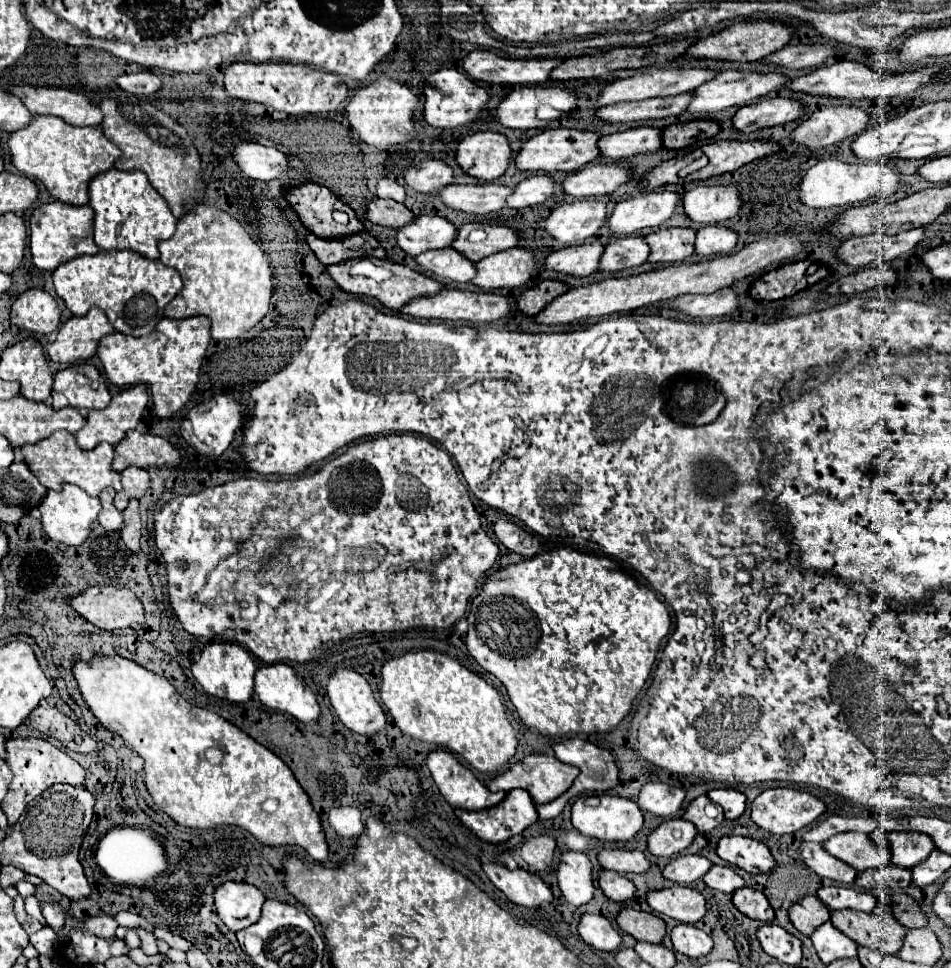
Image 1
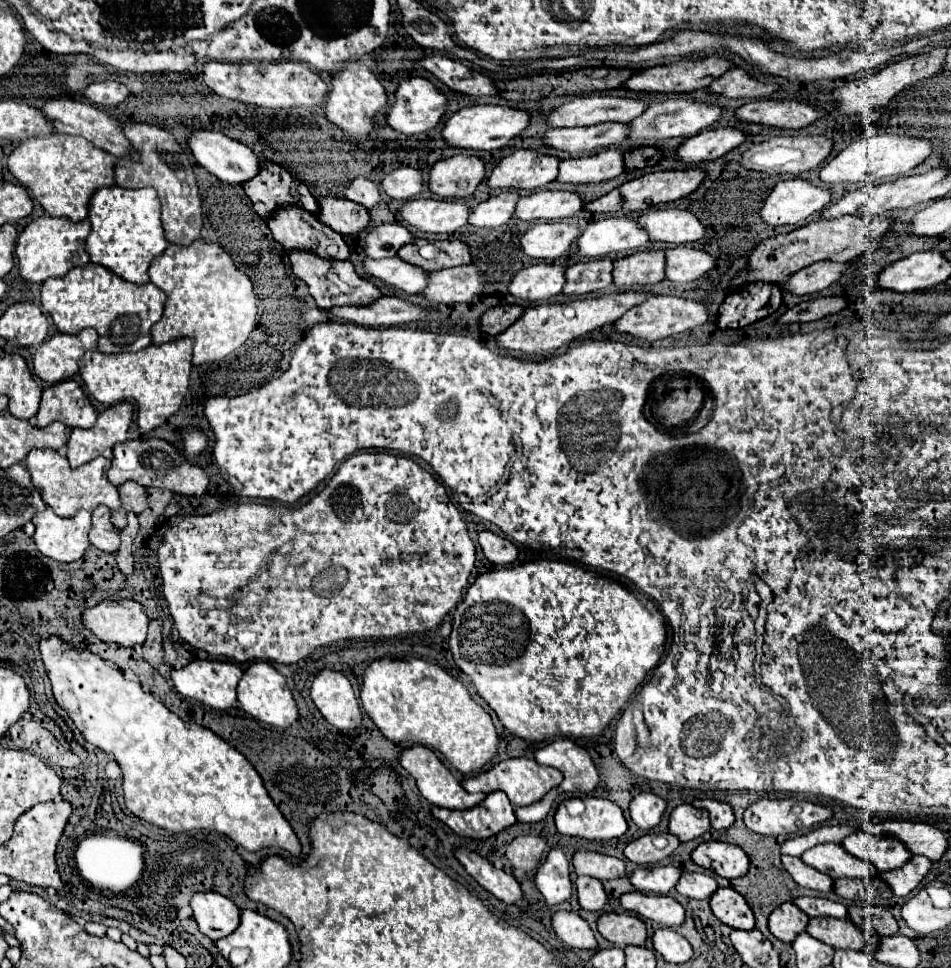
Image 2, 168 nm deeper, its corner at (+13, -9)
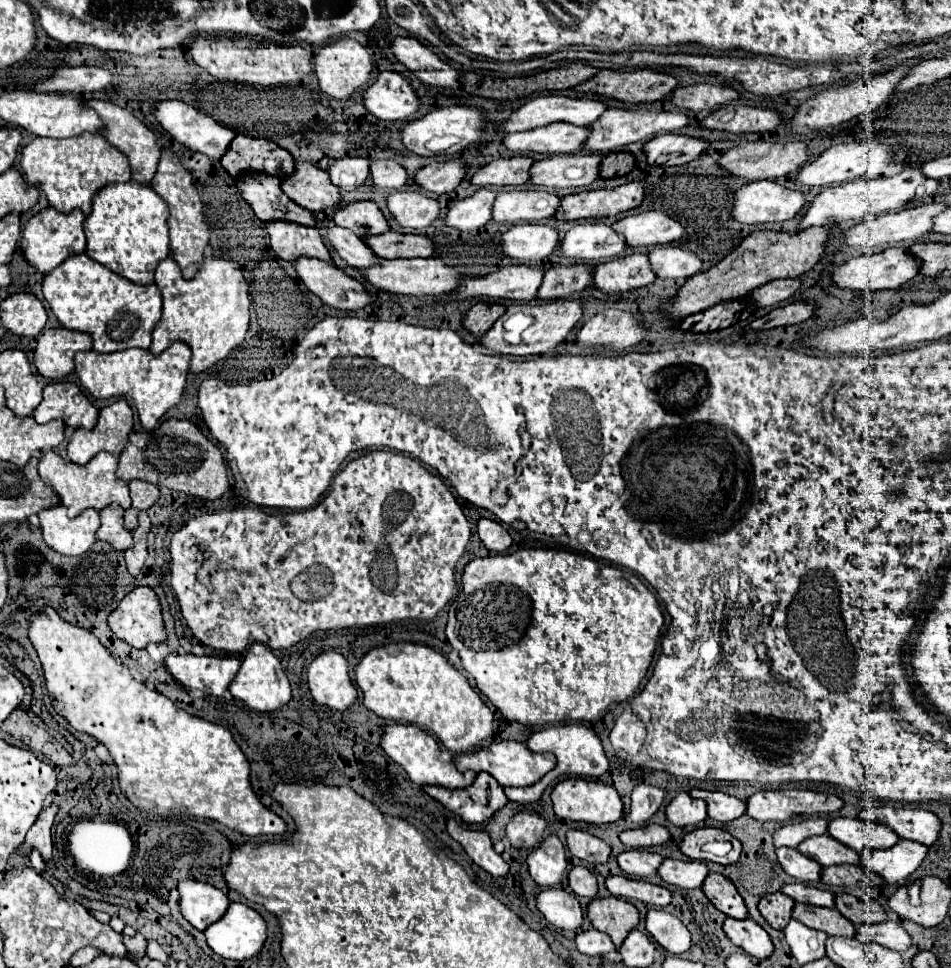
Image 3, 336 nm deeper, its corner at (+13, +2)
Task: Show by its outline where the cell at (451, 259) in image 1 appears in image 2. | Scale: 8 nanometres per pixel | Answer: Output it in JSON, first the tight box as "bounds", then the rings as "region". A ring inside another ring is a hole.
{"bounds":[364,257,430,293],"region":[[[398,257],[394,259],[366,259],[364,261],[366,273],[390,283],[394,287],[400,287],[406,293],[420,293],[426,289],[426,279],[430,279],[428,271],[422,271],[420,267],[414,267],[412,263],[406,263]]]}

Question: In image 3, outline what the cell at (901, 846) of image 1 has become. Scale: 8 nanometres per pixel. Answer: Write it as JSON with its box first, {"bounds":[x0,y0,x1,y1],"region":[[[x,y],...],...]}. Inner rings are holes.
{"bounds":[826,818,898,854],"region":[[[834,818],[830,820],[826,834],[860,854],[870,848],[890,848],[898,842],[898,836],[890,828],[860,818]]]}

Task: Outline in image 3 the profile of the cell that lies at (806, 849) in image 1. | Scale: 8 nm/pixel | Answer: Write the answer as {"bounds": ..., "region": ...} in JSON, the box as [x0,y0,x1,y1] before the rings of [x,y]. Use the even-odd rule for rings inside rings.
{"bounds":[776,848,822,882],"region":[[[778,848],[776,856],[788,876],[802,880],[802,882],[818,882],[820,880],[822,866],[816,860],[800,854],[796,848]]]}

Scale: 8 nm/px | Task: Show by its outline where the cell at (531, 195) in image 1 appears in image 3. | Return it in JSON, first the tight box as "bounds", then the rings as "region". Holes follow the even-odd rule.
{"bounds":[444,188,496,232],"region":[[[484,188],[476,190],[472,196],[448,208],[448,214],[444,216],[444,224],[460,232],[470,232],[484,226],[490,220],[494,198],[496,198],[496,192],[490,192]]]}

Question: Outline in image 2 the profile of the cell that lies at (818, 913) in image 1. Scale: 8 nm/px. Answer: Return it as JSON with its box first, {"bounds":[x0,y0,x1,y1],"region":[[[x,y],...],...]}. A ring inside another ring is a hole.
{"bounds":[768,903,810,943],"region":[[[782,903],[778,909],[772,911],[768,927],[776,939],[792,943],[802,931],[806,931],[804,927],[808,925],[808,921],[810,917],[804,911],[800,911],[792,903]]]}

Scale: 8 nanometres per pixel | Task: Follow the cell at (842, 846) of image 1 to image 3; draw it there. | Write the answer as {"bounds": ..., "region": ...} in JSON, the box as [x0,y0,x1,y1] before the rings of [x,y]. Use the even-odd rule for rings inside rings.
{"bounds":[798,836,860,866],"region":[[[810,836],[804,842],[798,844],[798,850],[808,856],[818,860],[822,866],[832,866],[832,864],[860,864],[860,854],[854,852],[852,848],[846,848],[844,844],[834,842],[830,836]]]}

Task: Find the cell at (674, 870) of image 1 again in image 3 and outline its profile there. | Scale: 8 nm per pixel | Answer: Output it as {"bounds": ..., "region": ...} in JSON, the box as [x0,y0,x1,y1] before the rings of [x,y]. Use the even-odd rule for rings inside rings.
{"bounds":[616,850,662,878],"region":[[[626,850],[618,854],[616,862],[624,870],[624,874],[634,878],[646,878],[650,874],[656,874],[658,866],[662,864],[662,856],[646,850]]]}

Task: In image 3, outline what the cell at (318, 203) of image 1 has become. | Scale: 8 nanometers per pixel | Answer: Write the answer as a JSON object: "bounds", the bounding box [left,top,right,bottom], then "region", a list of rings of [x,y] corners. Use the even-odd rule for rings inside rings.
{"bounds":[222,134,294,178],"region":[[[238,134],[230,142],[230,150],[222,156],[222,166],[230,176],[244,172],[266,172],[284,178],[294,172],[294,158],[278,144],[264,138],[248,138]]]}

